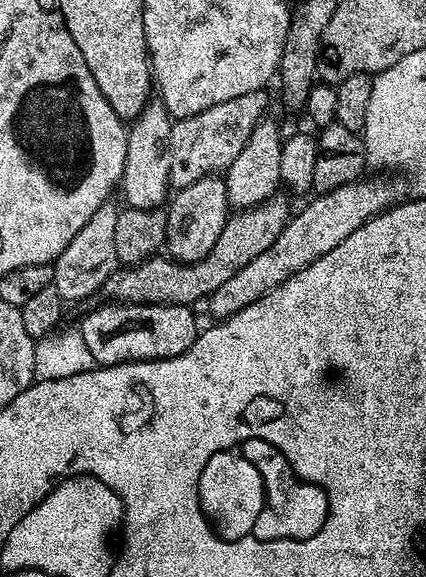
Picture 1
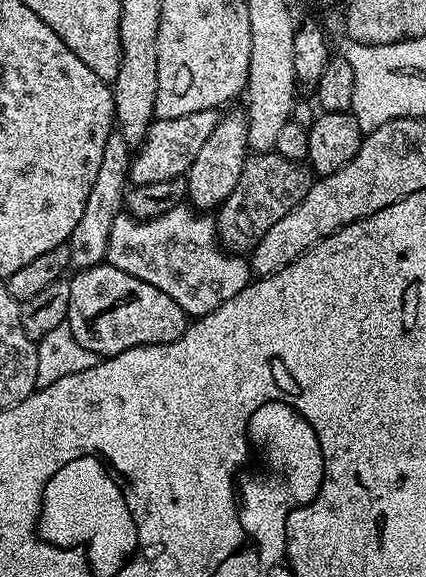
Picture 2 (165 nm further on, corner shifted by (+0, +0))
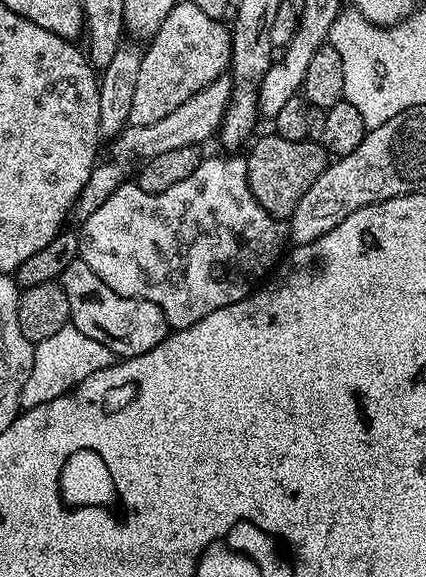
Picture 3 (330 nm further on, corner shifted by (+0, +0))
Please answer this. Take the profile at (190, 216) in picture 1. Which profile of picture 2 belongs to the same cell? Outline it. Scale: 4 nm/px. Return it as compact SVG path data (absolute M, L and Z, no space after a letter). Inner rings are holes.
M225 111L220 117L218 126L214 126L210 138L202 142L202 150L198 150L198 155L194 157L194 162L186 173L187 199L191 207L197 210L219 209L224 200L230 198L230 190L238 186L238 178L242 178L242 170L248 162L249 155L247 115L243 111L228 113Z

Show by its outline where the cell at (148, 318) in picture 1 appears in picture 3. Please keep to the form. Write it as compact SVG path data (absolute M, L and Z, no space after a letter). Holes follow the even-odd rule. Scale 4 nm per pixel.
M78 258L70 262L58 283L70 302L70 322L82 330L82 334L102 342L102 346L110 346L113 357L146 354L146 350L154 350L158 342L168 337L168 323L154 302L114 294L114 290L110 290L110 286L106 286L106 282L102 282L102 278L98 278L98 274L94 274L94 270L90 270L84 260Z

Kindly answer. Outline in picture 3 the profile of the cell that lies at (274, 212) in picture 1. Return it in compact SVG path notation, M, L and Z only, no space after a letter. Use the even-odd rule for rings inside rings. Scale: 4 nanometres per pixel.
M275 134L264 136L261 140L253 139L247 149L246 159L248 185L254 198L269 216L277 218L291 217L298 202L302 202L302 194L306 194L306 190L310 190L310 186L318 182L330 163L329 153L315 139L291 140Z

